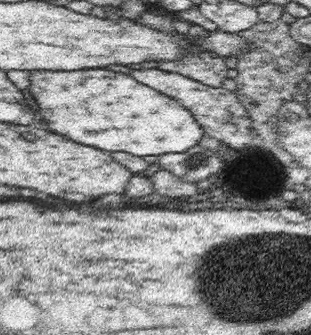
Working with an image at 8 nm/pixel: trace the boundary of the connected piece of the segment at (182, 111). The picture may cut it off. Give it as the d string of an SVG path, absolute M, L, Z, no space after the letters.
M104 68L76 72L33 70L29 88L50 132L100 150L122 150L136 156L186 152L204 135L196 118L182 104L136 82L128 74Z

